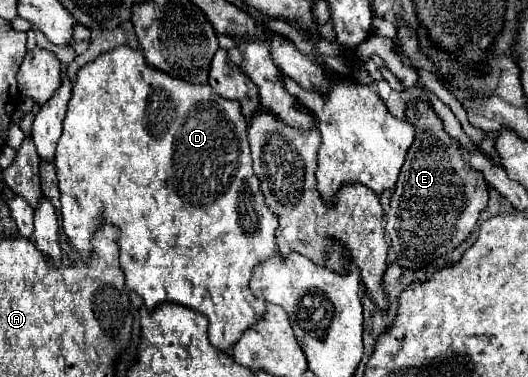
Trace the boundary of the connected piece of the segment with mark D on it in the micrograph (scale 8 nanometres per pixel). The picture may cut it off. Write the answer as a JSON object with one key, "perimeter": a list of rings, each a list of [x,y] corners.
{"perimeter":[[[115,47],[113,51],[97,57],[93,63],[87,63],[79,69],[77,79],[73,83],[73,95],[67,105],[67,117],[63,121],[63,135],[57,143],[55,153],[55,167],[61,191],[61,215],[63,215],[63,229],[69,243],[79,253],[91,253],[91,237],[99,231],[103,223],[109,223],[119,229],[117,245],[121,249],[121,267],[125,271],[125,283],[137,295],[143,297],[147,311],[153,311],[161,303],[177,303],[189,307],[209,319],[209,341],[215,349],[229,353],[229,349],[241,339],[241,335],[253,327],[265,315],[265,303],[261,299],[253,299],[249,289],[249,281],[253,269],[273,253],[277,253],[275,231],[277,231],[277,217],[265,207],[257,177],[251,169],[251,155],[249,155],[249,141],[247,141],[247,123],[241,119],[239,103],[229,99],[221,99],[211,91],[209,85],[197,87],[195,83],[181,83],[179,79],[169,79],[169,75],[161,75],[161,71],[153,71],[147,67],[141,51],[133,51],[131,47]]]}

